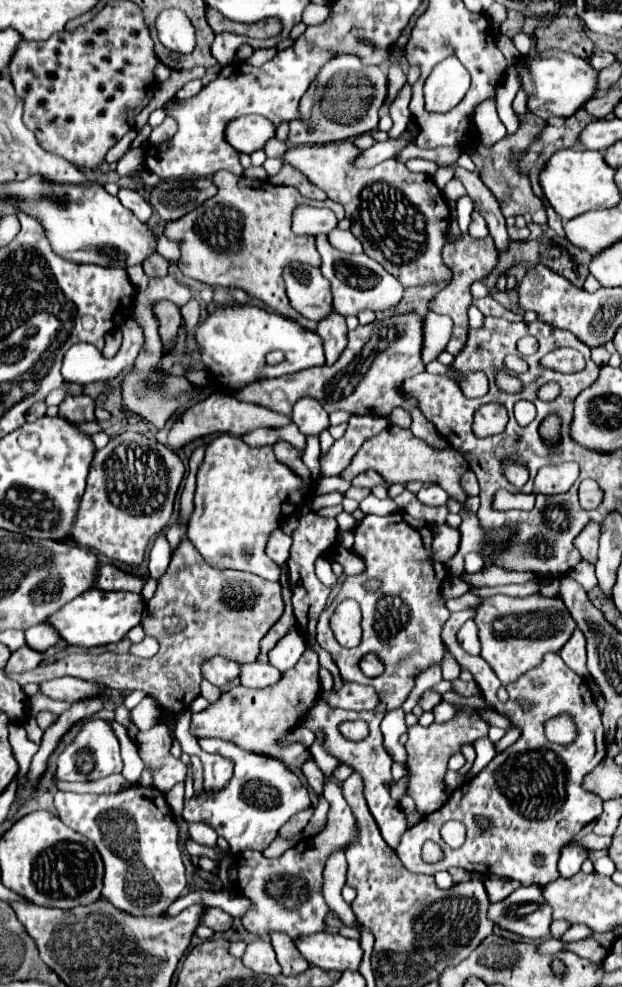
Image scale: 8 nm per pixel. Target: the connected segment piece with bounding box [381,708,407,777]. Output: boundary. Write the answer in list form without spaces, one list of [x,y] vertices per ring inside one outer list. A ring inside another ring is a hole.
[[[402,708],[389,711],[381,722],[381,731],[384,737],[384,746],[389,753],[393,753],[393,761],[401,763],[407,777],[407,753],[405,747],[399,743],[402,734],[407,732],[405,712]]]

